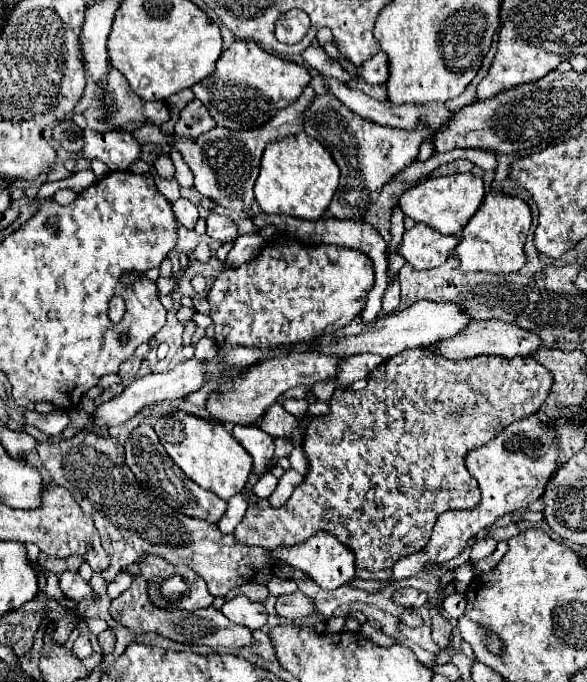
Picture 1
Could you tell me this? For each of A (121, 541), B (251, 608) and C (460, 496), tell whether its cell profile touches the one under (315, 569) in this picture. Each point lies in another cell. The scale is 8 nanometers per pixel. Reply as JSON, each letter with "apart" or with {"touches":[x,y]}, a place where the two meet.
{"A":{"touches":[271,557]},"B":"apart","C":{"touches":[326,533]}}

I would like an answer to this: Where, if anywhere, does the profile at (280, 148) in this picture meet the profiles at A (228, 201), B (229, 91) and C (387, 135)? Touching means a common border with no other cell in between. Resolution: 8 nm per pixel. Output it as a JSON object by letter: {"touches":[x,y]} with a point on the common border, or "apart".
{"A":{"touches":[261,157]},"B":"apart","C":{"touches":[333,160]}}

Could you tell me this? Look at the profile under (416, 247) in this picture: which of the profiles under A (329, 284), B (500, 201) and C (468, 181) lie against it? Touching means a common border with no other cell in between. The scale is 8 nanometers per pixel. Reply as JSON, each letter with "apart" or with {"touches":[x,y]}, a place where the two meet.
{"A":"apart","B":{"touches":[457,243]},"C":{"touches":[437,230]}}

